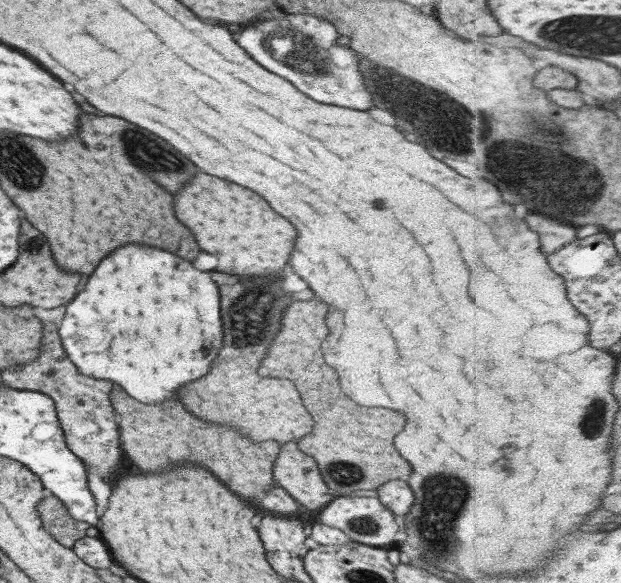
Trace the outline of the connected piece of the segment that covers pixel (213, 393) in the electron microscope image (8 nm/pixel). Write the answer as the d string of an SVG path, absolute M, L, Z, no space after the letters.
M256 277L220 287L224 347L212 361L212 371L208 375L188 383L186 387L180 387L180 403L202 421L233 427L241 435L247 435L258 443L274 440L282 445L308 435L314 427L314 421L302 405L296 387L290 381L284 381L286 391L284 387L280 389L276 385L266 385L270 381L256 373L266 349L280 329L282 313L290 303L292 299L286 297L276 279Z

